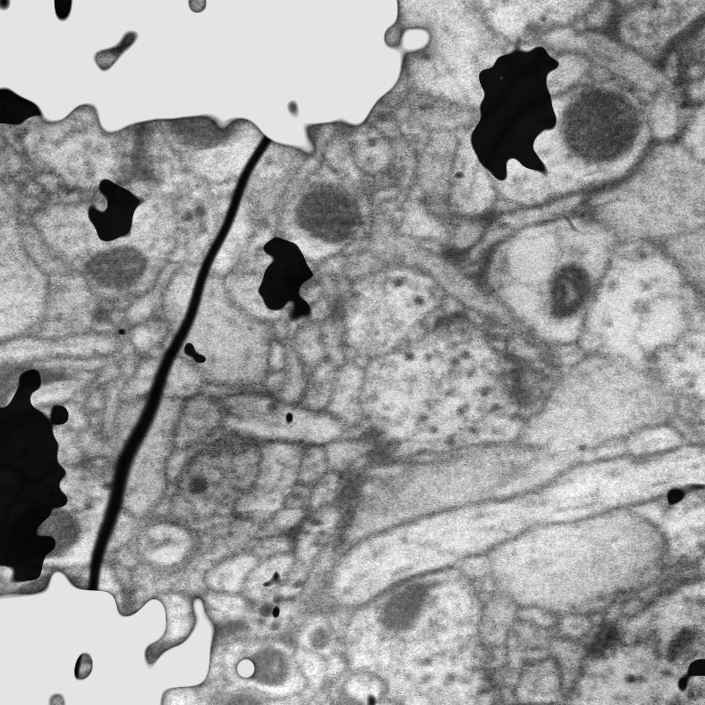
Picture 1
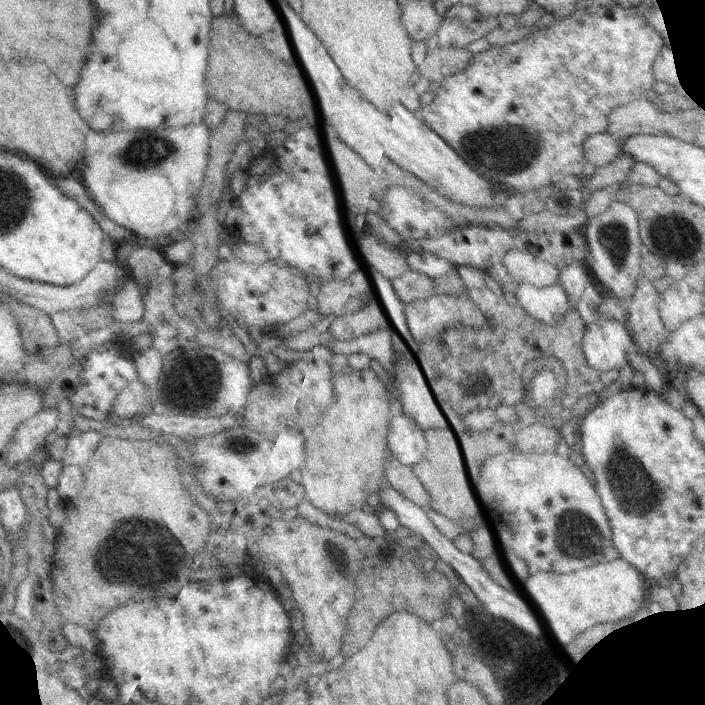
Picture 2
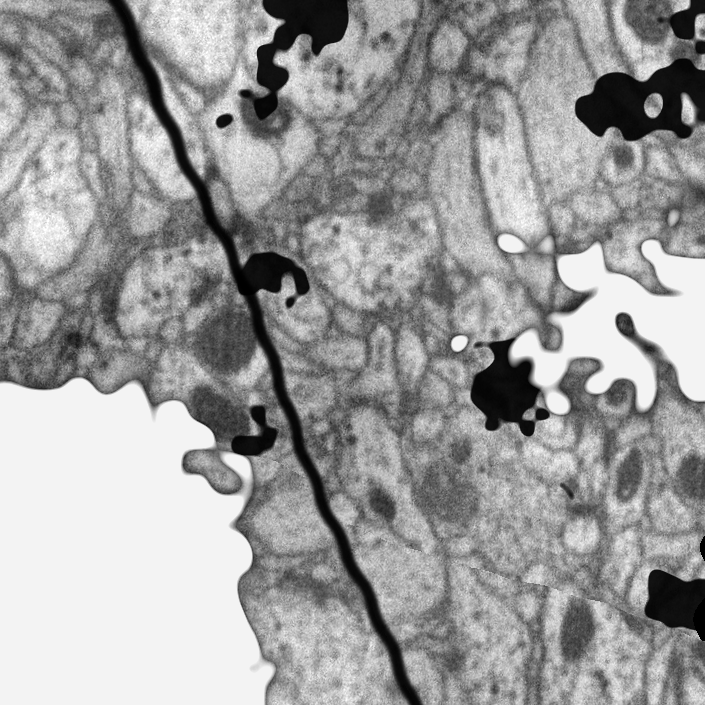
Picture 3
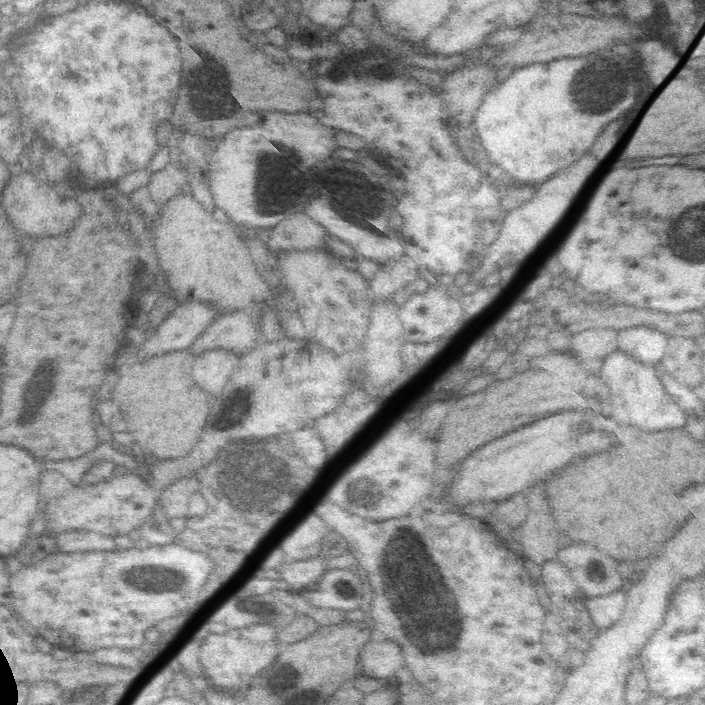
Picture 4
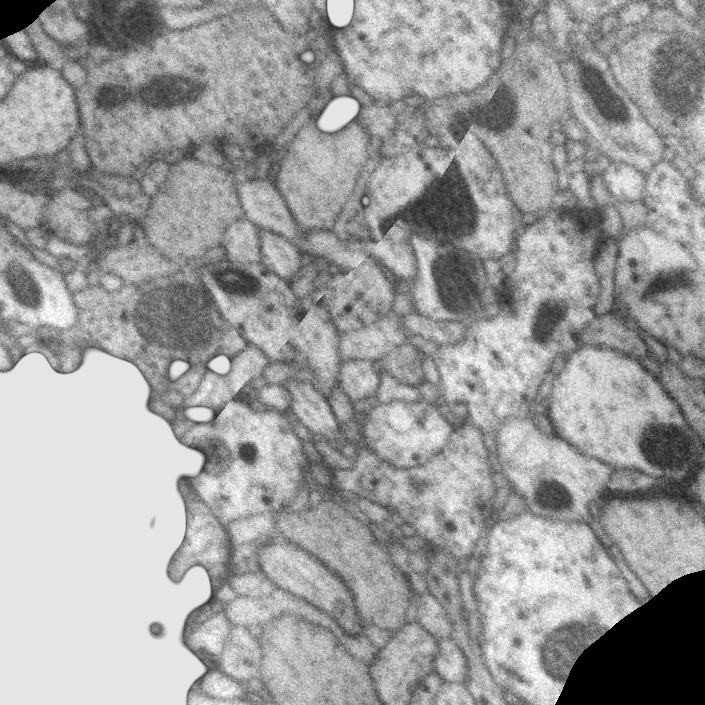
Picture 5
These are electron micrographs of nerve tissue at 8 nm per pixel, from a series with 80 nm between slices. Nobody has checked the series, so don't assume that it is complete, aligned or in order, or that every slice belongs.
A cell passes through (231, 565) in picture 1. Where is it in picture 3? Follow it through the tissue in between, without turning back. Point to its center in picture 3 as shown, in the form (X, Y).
(556, 467)

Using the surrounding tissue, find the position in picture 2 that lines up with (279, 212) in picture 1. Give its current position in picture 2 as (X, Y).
(210, 426)

